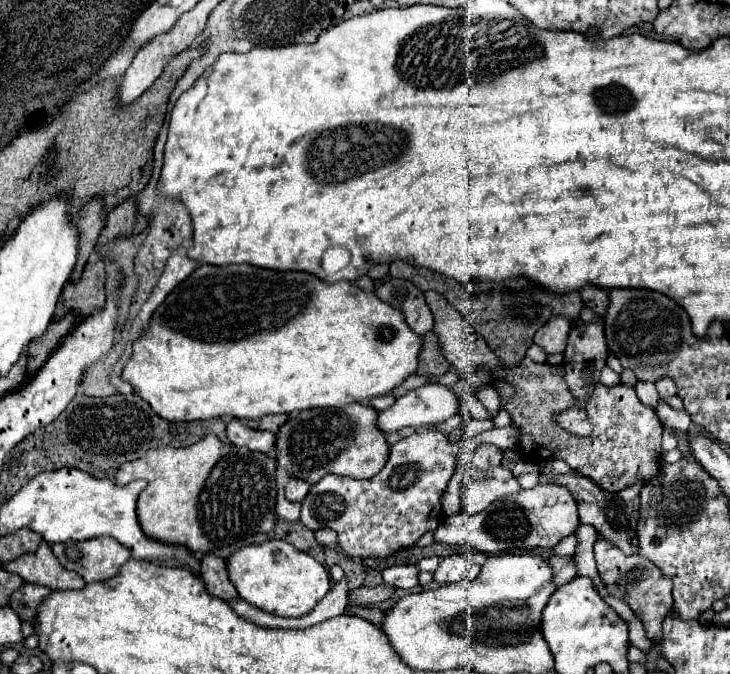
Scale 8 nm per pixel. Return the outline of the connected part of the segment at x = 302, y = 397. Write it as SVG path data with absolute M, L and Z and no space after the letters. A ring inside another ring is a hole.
M201 264L187 280L167 296L167 300L155 310L149 322L149 330L143 332L139 340L133 342L133 356L123 368L123 378L133 384L135 390L149 402L149 406L163 416L165 420L179 422L179 420L209 420L209 418L239 418L239 420L253 420L267 414L291 414L307 408L343 408L353 402L365 402L375 396L383 396L393 392L399 384L407 380L407 376L415 374L419 366L419 352L421 352L421 336L417 336L405 322L403 314L389 304L381 302L373 292L363 292L355 284L341 280L327 284L315 274L309 272L279 272L257 268L251 264L233 264L233 266L213 266Z

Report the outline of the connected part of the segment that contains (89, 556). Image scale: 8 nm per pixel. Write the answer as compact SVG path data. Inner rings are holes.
M109 536L89 542L53 544L53 552L63 568L77 572L85 582L103 582L113 578L131 558L127 548Z

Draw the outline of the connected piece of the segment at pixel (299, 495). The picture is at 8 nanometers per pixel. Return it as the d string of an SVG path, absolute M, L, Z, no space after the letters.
M289 476L287 484L285 484L285 496L287 496L287 500L301 502L301 500L305 498L305 494L309 492L309 486L311 486L311 484L307 484L307 482L303 482L303 480L297 480L297 478Z

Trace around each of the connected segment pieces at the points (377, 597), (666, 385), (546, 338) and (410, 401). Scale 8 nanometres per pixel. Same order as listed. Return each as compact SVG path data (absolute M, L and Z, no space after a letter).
M379 584L375 588L357 588L351 592L351 602L353 604L377 604L377 602L383 602L383 600L389 600L393 596L397 588L393 588L391 584Z
M659 378L655 384L657 384L657 390L659 390L661 400L677 394L677 386L675 386L675 382L671 378Z
M553 316L547 324L543 324L543 328L539 328L533 340L547 354L557 354L565 350L569 330L571 330L571 322L565 316Z
M425 384L397 398L395 404L379 412L379 428L385 434L401 430L405 426L423 426L443 422L459 412L457 394L443 384Z

